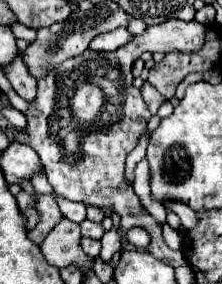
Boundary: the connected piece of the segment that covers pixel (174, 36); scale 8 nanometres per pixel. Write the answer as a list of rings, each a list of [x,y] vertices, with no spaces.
[[[170,19],[160,25],[146,27],[146,31],[142,35],[134,35],[124,47],[120,47],[116,51],[90,51],[90,53],[72,57],[72,59],[66,59],[60,67],[56,67],[56,71],[50,71],[44,77],[44,81],[38,81],[38,97],[34,103],[30,103],[30,109],[26,113],[28,131],[16,131],[16,141],[32,145],[32,149],[38,153],[38,157],[46,169],[48,183],[54,187],[54,191],[58,195],[62,195],[70,201],[82,201],[84,205],[96,205],[96,207],[108,207],[108,209],[114,207],[116,213],[120,215],[122,229],[144,227],[152,237],[146,251],[172,267],[186,265],[182,251],[172,251],[164,243],[162,227],[140,205],[134,189],[124,179],[126,155],[138,145],[138,137],[146,131],[146,123],[150,119],[150,111],[142,99],[140,89],[136,89],[132,85],[132,65],[144,51],[150,51],[150,53],[198,51],[204,45],[204,35],[206,35],[206,25],[200,25],[196,21],[184,23],[178,19]]]

